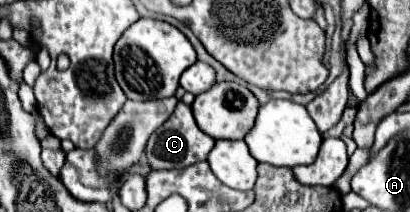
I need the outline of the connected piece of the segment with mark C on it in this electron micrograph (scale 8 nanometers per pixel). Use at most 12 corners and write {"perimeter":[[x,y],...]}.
{"perimeter":[[179,101],[151,135],[145,155],[153,169],[205,161],[215,139],[197,127]]}

